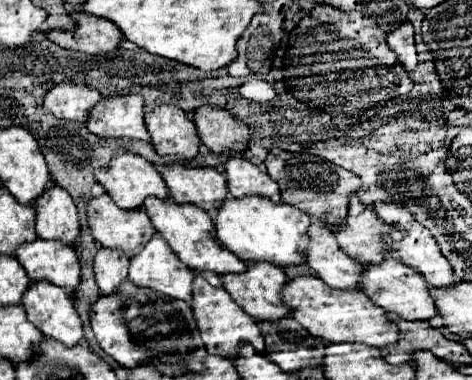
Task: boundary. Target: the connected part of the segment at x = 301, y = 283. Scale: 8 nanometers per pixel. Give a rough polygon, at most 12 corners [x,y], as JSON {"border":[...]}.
{"border":[[289,278],[283,302],[311,336],[391,346],[399,328],[363,292]]}

